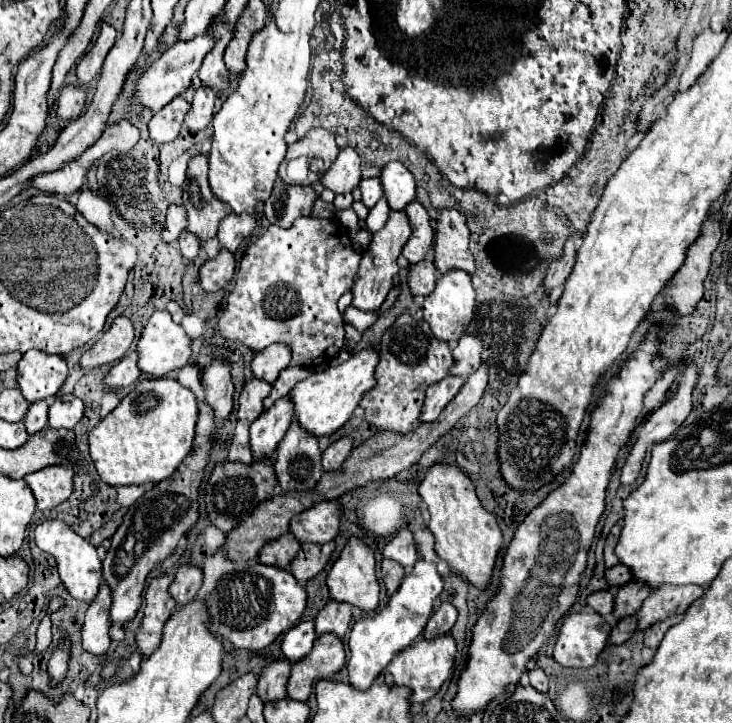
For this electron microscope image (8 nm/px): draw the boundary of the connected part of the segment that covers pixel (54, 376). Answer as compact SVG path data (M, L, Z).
M27 351L17 365L17 385L29 403L53 397L65 379L67 363L61 355Z

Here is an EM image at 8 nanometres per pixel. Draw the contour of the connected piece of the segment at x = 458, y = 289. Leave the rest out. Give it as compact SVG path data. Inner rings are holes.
M451 269L443 277L439 277L437 287L425 297L423 303L425 321L441 341L459 339L465 333L469 321L473 319L473 309L475 309L475 289L471 285L471 275L461 269Z

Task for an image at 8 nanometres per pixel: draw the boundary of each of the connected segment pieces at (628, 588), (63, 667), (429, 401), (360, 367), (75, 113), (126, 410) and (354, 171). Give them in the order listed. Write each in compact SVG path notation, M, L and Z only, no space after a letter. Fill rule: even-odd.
M635 581L625 583L623 587L617 589L615 593L615 609L613 609L613 617L615 619L623 619L625 615L635 615L641 607L641 603L647 599L649 589L637 585Z
M63 641L55 649L53 657L47 661L47 667L49 667L49 675L53 679L53 685L57 685L65 677L65 673L67 673L67 661L69 661L69 643Z
M447 375L445 379L441 379L437 385L431 385L425 393L425 401L423 401L423 409L419 415L419 421L435 421L439 417L439 413L447 407L447 403L459 393L463 385L461 377L453 377Z
M367 347L359 353L353 353L345 363L333 365L321 373L311 373L307 379L299 381L289 391L289 399L293 403L293 421L297 421L301 429L315 437L329 437L335 433L351 419L363 393L375 385L375 365L377 349Z
M67 85L63 87L61 91L61 97L57 101L57 115L61 121L73 121L81 115L83 107L85 107L85 99L87 99L87 93L83 87L79 85Z
M143 379L121 403L89 433L93 465L107 485L159 483L189 455L195 439L197 399L175 379Z
M351 147L341 149L325 177L321 177L321 185L325 189L331 189L333 193L351 193L353 187L359 185L359 181L361 181L359 155Z

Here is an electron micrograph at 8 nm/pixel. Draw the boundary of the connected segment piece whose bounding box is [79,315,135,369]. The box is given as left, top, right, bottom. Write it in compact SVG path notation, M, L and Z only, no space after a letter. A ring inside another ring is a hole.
M117 317L113 321L113 325L109 327L109 331L103 333L103 337L91 347L87 349L81 359L79 359L79 365L81 369L87 369L87 367L99 367L99 365L107 365L107 363L115 363L119 361L129 345L133 343L133 325L127 317Z

